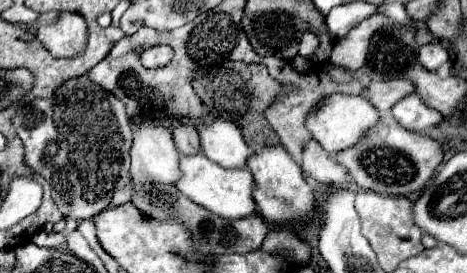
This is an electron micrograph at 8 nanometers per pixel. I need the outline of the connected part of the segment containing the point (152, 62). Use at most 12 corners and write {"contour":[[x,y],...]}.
{"contour":[[153,46],[143,52],[145,68],[169,64],[173,50],[169,46]]}

